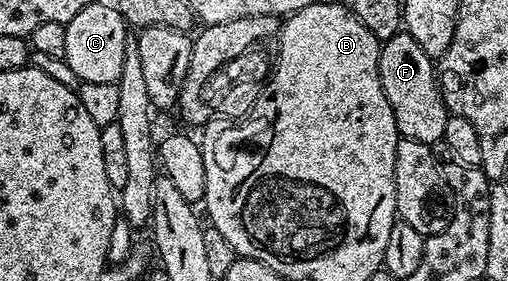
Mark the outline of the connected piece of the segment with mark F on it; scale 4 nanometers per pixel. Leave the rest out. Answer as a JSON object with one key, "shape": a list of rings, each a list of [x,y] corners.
{"shape":[[[401,30],[393,38],[382,41],[379,49],[379,77],[381,78],[381,86],[385,90],[385,98],[389,98],[389,106],[393,110],[393,118],[397,122],[397,130],[399,131],[400,137],[404,140],[416,140],[417,142],[425,142],[432,146],[438,145],[442,141],[443,135],[445,134],[445,122],[448,118],[447,103],[443,101],[443,94],[439,86],[437,79],[437,68],[433,63],[432,57],[425,54],[425,50],[421,50],[421,46],[417,46],[417,42],[413,42],[413,38],[407,31]]]}

